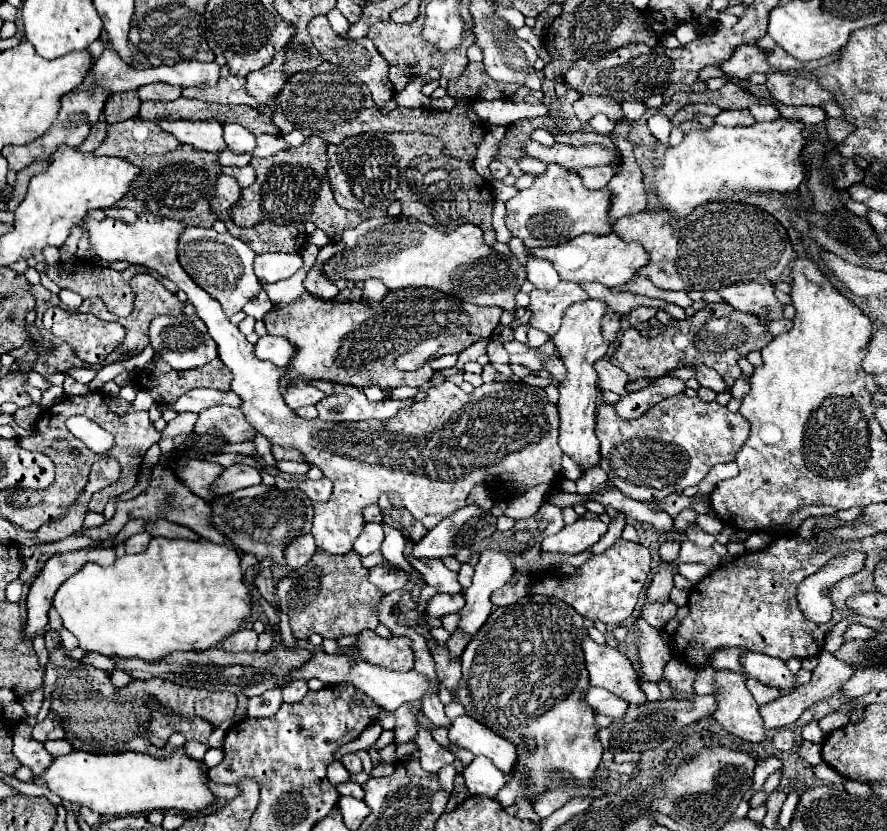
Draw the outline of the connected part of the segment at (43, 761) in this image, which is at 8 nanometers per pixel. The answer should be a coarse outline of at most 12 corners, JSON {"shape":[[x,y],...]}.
{"shape":[[50,701],[38,717],[20,722],[12,736],[14,756],[34,774],[50,766],[44,744],[32,740],[32,728],[45,719]]}

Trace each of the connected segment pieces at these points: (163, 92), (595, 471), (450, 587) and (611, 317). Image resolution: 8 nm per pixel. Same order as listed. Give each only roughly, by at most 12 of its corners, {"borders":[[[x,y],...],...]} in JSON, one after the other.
{"borders":[[[146,84],[138,88],[140,100],[176,100],[178,86]],[[588,468],[578,478],[578,494],[590,494],[608,480],[600,468]],[[406,560],[440,594],[458,594],[456,572],[442,560]],[[614,312],[606,314],[604,336],[608,342],[616,338],[620,330],[620,320]]]}

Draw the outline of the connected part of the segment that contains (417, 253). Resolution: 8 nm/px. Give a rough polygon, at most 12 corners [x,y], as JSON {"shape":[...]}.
{"shape":[[368,218],[320,264],[330,282],[378,278],[518,310],[514,256],[462,224]]}

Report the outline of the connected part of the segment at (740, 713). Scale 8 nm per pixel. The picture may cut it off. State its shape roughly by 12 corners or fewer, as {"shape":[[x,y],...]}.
{"shape":[[716,672],[714,720],[730,734],[764,742],[760,706],[746,678]]}

